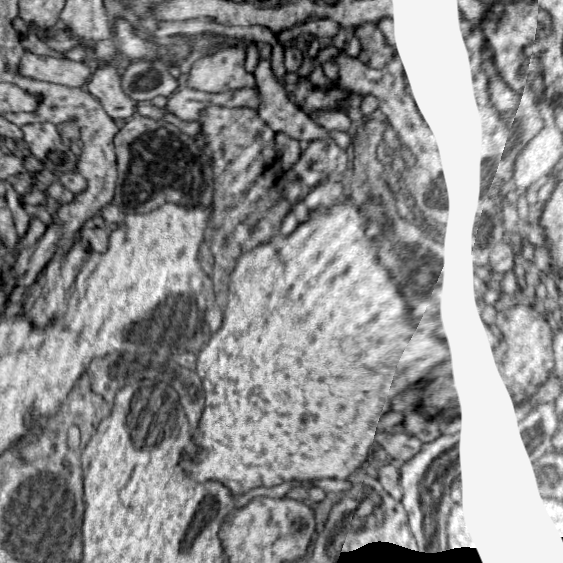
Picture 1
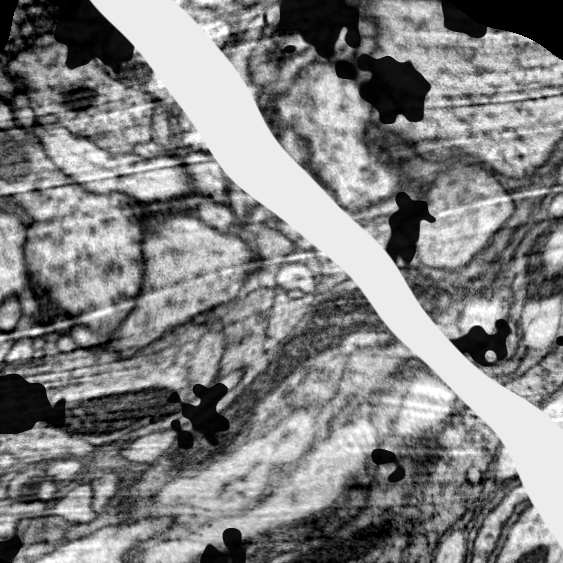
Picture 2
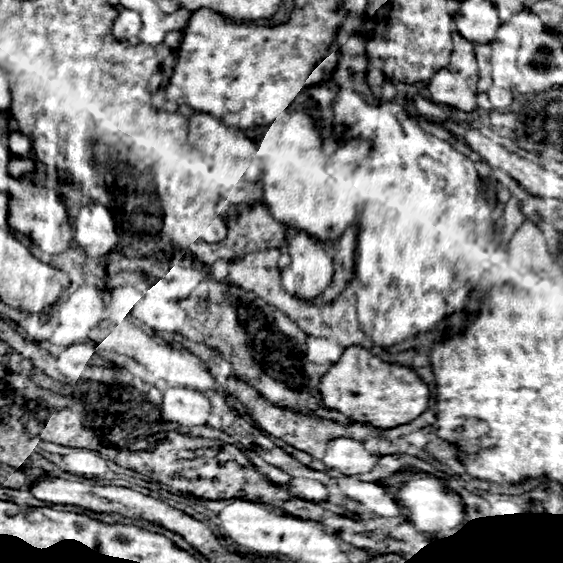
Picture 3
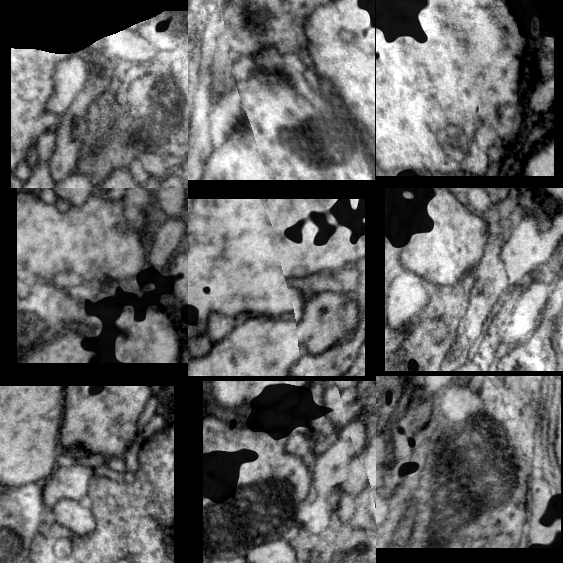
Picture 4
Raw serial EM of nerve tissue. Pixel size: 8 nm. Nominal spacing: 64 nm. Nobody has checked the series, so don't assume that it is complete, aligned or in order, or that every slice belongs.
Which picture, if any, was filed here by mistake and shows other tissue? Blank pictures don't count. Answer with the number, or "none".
1

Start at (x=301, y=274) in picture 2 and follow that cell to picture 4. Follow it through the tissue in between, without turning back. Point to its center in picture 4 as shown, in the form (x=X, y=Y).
(x=328, y=318)

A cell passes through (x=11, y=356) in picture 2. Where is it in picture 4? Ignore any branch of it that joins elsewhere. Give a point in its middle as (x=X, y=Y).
(x=70, y=513)

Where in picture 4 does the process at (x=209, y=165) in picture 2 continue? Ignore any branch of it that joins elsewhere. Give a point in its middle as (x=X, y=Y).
(x=218, y=326)

